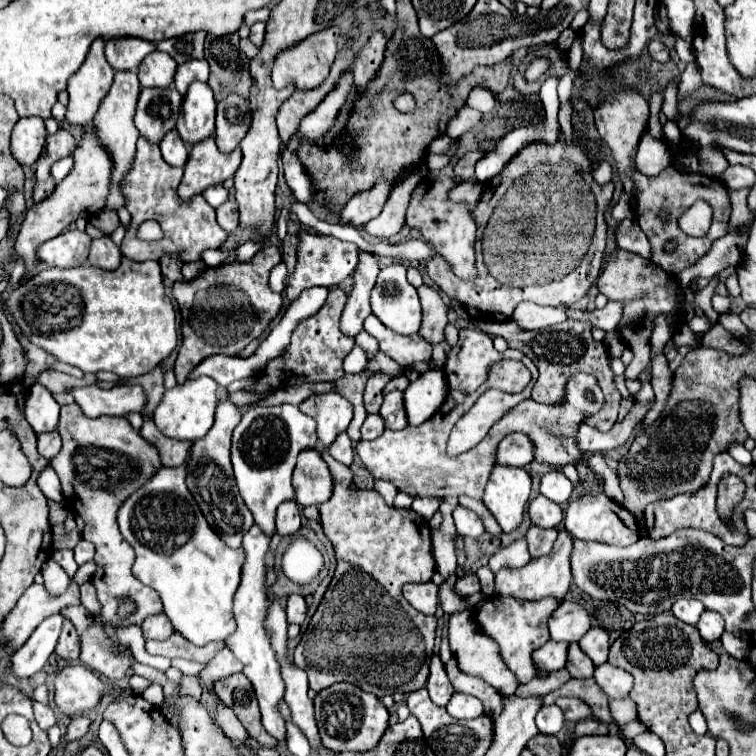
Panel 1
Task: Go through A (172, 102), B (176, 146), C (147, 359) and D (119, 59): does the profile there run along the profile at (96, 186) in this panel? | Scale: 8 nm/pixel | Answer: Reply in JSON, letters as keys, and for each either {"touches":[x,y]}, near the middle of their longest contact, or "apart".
{"A":"apart","B":"apart","C":{"touches":[33,271]},"D":"apart"}

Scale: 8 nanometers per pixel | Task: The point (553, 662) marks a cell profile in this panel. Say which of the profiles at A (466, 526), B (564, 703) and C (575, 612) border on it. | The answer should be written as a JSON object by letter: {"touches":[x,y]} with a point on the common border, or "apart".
{"A":"apart","B":"apart","C":{"touches":[559,641]}}

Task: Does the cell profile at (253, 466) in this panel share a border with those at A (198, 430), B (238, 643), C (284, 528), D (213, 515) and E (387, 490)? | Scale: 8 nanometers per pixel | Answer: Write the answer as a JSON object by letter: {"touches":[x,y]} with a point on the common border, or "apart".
{"A":"apart","B":{"touches":[262,530]},"C":{"touches":[277,509]},"D":{"touches":[234,476]},"E":"apart"}

